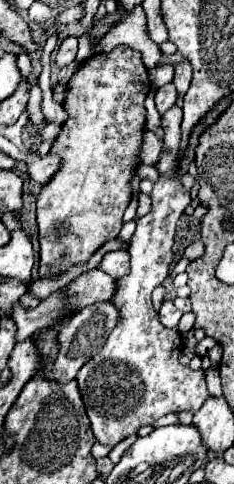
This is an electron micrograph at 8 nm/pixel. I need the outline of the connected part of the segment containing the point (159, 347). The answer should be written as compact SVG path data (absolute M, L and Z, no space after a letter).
M159 179L153 183L151 199L151 213L137 219L137 229L131 237L131 271L117 281L119 289L111 299L121 311L121 323L111 331L101 353L87 361L77 373L93 435L99 443L109 447L115 447L131 435L139 435L141 427L155 425L157 419L167 413L195 413L209 399L203 371L191 371L179 363L179 349L183 347L179 331L163 327L151 305L151 291L169 275L175 223L191 203L191 197L179 179Z

